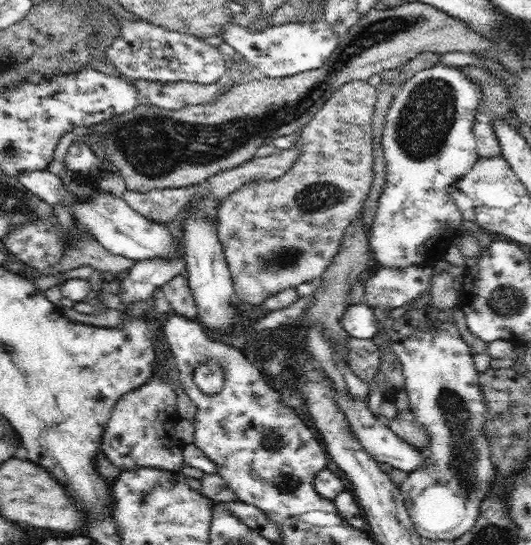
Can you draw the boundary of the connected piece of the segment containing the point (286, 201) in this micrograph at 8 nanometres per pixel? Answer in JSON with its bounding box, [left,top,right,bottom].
[217,80,378,307]

